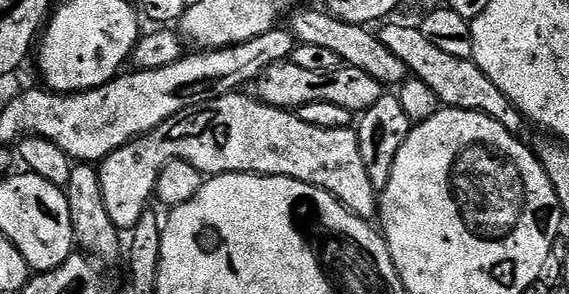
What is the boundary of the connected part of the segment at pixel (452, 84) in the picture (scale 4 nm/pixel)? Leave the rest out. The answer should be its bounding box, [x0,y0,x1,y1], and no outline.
[379,23,526,134]

